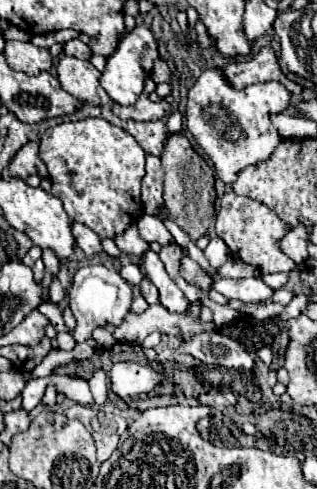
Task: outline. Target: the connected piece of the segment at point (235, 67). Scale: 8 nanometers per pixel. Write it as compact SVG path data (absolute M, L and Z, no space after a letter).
M265 46L261 48L261 52L249 60L243 60L243 62L229 62L223 70L223 76L225 80L241 90L249 84L255 84L255 82L269 82L269 80L277 80L281 82L289 92L293 94L301 94L301 86L287 80L287 76L281 72L279 68L279 62L277 62L277 56L273 52L271 46Z

